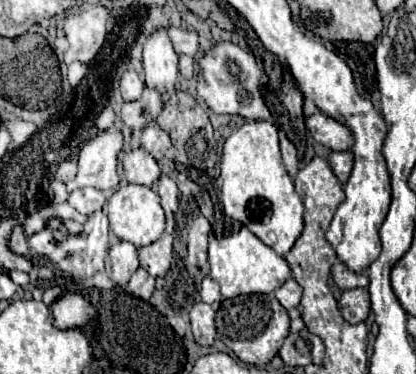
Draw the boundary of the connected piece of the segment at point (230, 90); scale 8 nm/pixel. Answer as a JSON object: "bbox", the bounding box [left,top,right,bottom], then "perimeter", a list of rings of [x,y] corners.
{"bbox":[197,42,271,120],"perimeter":[[[221,42],[215,44],[207,54],[199,58],[201,74],[197,82],[199,96],[207,102],[207,106],[217,114],[237,114],[245,120],[269,120],[271,113],[265,106],[260,93],[262,70],[255,62],[255,56],[237,44]]]}

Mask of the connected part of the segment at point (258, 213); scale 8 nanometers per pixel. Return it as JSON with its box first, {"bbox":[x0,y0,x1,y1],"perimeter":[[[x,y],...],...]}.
{"bbox":[221,122,305,256],"perimeter":[[[245,122],[239,130],[235,130],[223,146],[221,156],[221,202],[223,210],[229,218],[243,222],[263,244],[271,246],[279,256],[285,256],[305,228],[303,220],[303,202],[293,188],[293,180],[289,178],[283,162],[279,145],[280,128],[273,122]]]}

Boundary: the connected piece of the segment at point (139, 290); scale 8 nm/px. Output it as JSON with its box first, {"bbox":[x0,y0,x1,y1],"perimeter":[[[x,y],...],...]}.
{"bbox":[129,268,155,300],"perimeter":[[[139,268],[129,280],[129,292],[141,300],[149,300],[153,290],[155,290],[155,278],[147,270]]]}

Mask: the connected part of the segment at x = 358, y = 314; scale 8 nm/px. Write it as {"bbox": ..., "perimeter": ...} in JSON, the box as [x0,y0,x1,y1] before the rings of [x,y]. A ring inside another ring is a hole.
{"bbox":[339,288,371,324],"perimeter":[[[353,288],[345,290],[343,296],[339,298],[339,308],[341,314],[347,322],[357,324],[367,320],[369,310],[371,310],[371,300],[369,300],[369,290],[367,288]]]}

